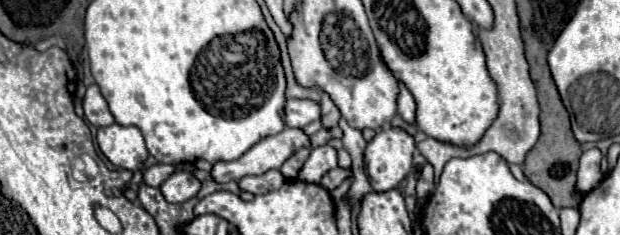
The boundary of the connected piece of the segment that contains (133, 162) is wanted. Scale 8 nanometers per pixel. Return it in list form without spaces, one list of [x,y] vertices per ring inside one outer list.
[[[117,123],[97,129],[101,153],[115,165],[127,171],[139,171],[147,159],[147,147],[137,127],[121,127]]]

